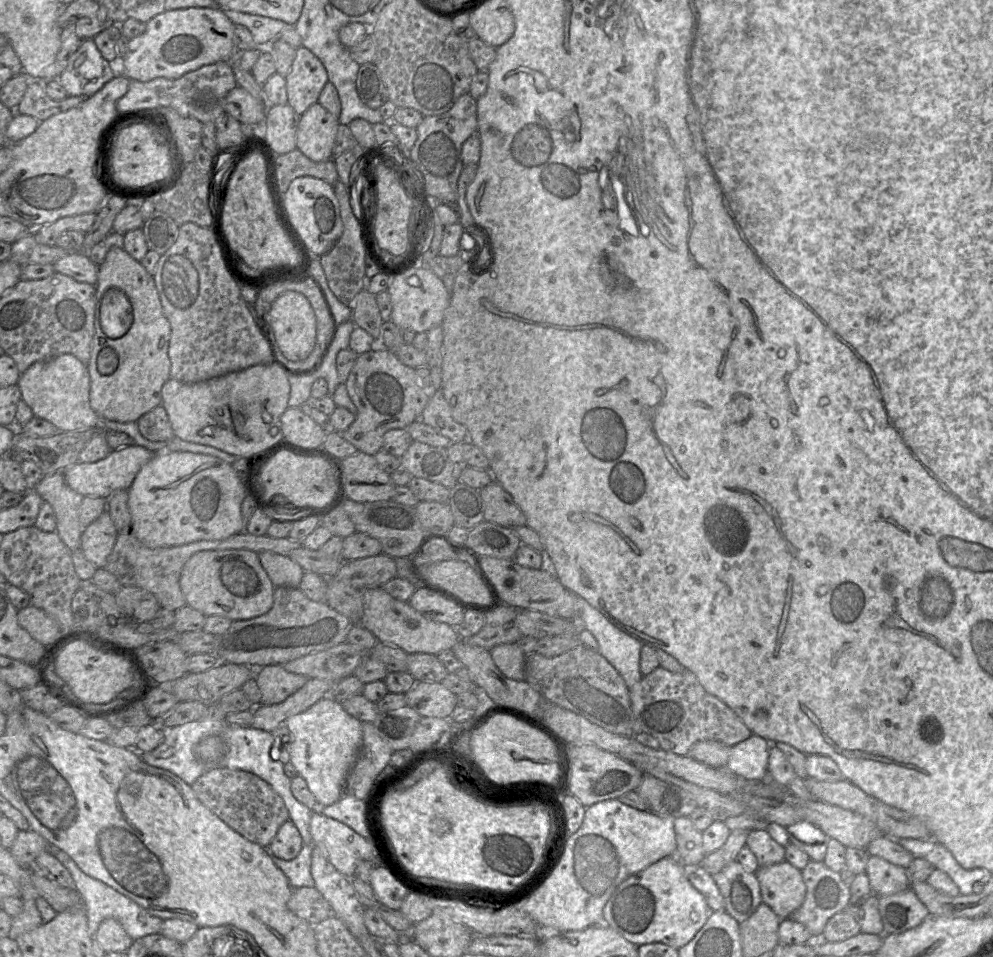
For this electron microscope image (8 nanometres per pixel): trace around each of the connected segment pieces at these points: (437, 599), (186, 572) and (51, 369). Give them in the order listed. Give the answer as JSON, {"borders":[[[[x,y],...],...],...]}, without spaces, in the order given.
{"borders":[[[[423,588],[415,589],[408,603],[426,618],[453,627],[458,626],[464,618],[465,611],[453,601]]],[[[248,549],[195,553],[183,566],[180,587],[188,606],[205,616],[221,615],[233,621],[267,613],[273,606],[275,588],[260,563],[258,553]]],[[[72,354],[37,361],[20,374],[17,383],[22,399],[34,416],[51,422],[59,431],[86,431],[100,425],[101,419],[90,406],[90,376],[87,365]]]]}

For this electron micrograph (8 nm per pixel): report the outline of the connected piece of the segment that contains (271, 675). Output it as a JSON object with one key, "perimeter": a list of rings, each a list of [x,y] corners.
{"perimeter":[[[280,664],[263,666],[255,670],[254,677],[261,691],[261,704],[264,705],[282,702],[310,679],[287,671]]]}

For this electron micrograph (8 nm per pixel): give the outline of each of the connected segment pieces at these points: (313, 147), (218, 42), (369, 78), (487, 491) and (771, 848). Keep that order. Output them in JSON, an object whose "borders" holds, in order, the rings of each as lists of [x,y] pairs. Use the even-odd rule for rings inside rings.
{"borders":[[[[319,102],[301,116],[296,132],[296,146],[314,162],[333,159],[333,145],[339,126],[338,118]]],[[[217,6],[165,10],[145,24],[142,34],[129,41],[120,74],[141,82],[158,77],[178,79],[202,66],[227,61],[234,53],[234,29],[235,24]]],[[[373,62],[360,65],[356,90],[360,100],[372,109],[379,109],[388,100],[380,71]]],[[[491,481],[479,491],[483,503],[484,520],[504,527],[526,525],[524,513],[498,482]]],[[[764,828],[750,830],[746,846],[756,856],[759,867],[774,865],[785,860],[785,848],[778,844]]]]}

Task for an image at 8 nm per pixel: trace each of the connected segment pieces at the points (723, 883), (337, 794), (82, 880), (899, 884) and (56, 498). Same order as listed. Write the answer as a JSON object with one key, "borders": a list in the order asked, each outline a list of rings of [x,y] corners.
{"borders":[[[[737,860],[712,877],[724,899],[724,911],[738,923],[747,920],[762,903],[756,873],[748,872]]],[[[329,695],[302,713],[285,721],[293,735],[290,762],[315,796],[319,806],[337,802],[345,793],[345,783],[362,746],[362,723],[348,714],[341,703]]],[[[48,845],[48,852],[56,859],[58,859],[71,874],[76,888],[81,894],[84,901],[86,916],[88,920],[88,930],[91,936],[95,935],[101,921],[105,918],[116,919],[133,940],[137,940],[149,934],[160,933],[163,919],[149,914],[135,901],[116,891],[106,883],[85,874],[77,866],[74,860],[61,849]]],[[[869,855],[865,874],[868,876],[872,893],[890,896],[910,889],[910,876],[906,869],[894,865],[881,857]]],[[[62,472],[44,475],[34,487],[43,501],[48,502],[56,516],[56,532],[72,552],[80,549],[85,527],[79,519],[83,495],[68,486]]]]}

